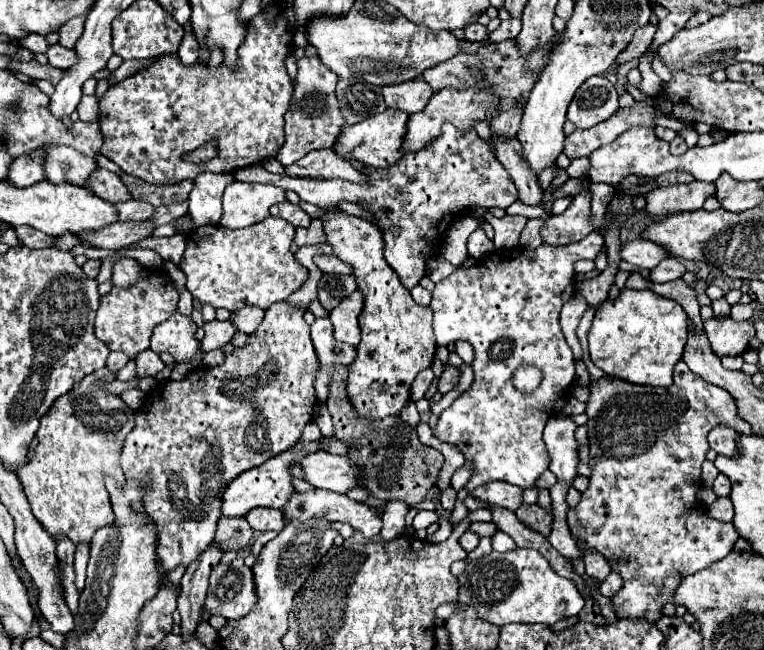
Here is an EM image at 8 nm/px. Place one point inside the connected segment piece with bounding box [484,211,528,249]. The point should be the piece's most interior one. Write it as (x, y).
(507, 228)

